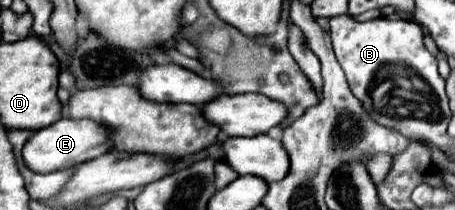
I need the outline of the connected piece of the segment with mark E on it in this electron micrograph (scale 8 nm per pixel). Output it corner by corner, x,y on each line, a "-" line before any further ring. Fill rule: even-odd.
62,117
60,121
40,129
40,131
34,131
30,135
30,139
26,141
26,145
22,149
22,159
24,159
26,167
34,173
52,173
52,171
70,169
82,161
100,157
108,149
110,149
110,139
108,139
108,131
102,125
92,123
90,119
76,121
76,119

